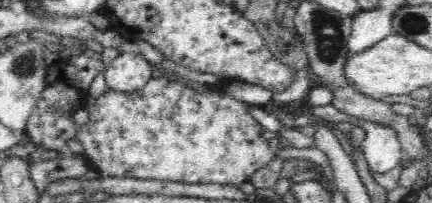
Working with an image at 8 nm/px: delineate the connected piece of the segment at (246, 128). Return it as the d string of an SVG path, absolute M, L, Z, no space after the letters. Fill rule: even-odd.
M161 76L159 78L151 78L145 86L137 91L113 91L109 89L103 95L99 96L95 103L90 107L90 120L86 126L77 126L78 143L81 144L82 150L80 154L86 157L88 169L97 171L101 177L133 177L137 179L156 179L159 181L178 181L179 183L222 183L238 186L241 183L249 182L253 173L261 167L267 165L275 155L275 147L268 144L269 140L265 140L261 136L261 131L267 130L247 112L247 103L237 101L224 91L225 83L221 85L209 86L210 91L207 94L201 94L193 90L193 88L181 82L171 82L169 78Z

